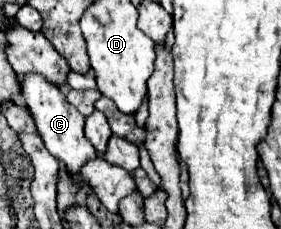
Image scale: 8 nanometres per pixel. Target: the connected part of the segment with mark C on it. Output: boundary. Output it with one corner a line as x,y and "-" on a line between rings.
25,74
19,76
19,84
21,84
21,96
27,104
27,110
37,126
37,132
45,144
45,148
65,164
67,172
79,180
79,170
87,160
93,160
97,156
95,148
89,144
89,140
83,134
83,126
85,126
85,118
79,114
79,110
75,106
71,106
65,98
65,94
61,92
59,86
53,86
53,82
45,80
43,76
37,74

